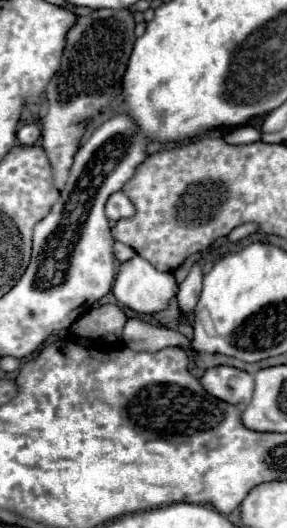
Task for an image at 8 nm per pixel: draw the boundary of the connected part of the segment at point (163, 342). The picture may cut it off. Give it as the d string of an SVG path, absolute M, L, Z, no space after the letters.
M130 318L124 326L124 344L136 352L158 352L166 346L184 346L184 336L170 330L158 330L150 320Z

